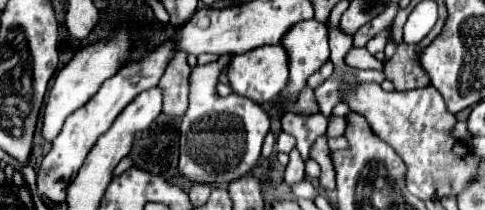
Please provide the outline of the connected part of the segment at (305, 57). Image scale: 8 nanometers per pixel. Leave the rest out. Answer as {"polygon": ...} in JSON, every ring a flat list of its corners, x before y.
{"polygon":[[304,20,304,22,298,22,294,24,294,28,286,34,286,38,282,38,282,46,288,50,288,56,290,56,290,78,288,78,288,84,286,88,282,90,280,94,280,100,278,102,278,116,282,118,284,112,286,112,286,104,292,104,296,102,298,94,304,90,308,78,324,64,330,60,330,50,328,50,328,28,326,24,318,22,318,20]]}

